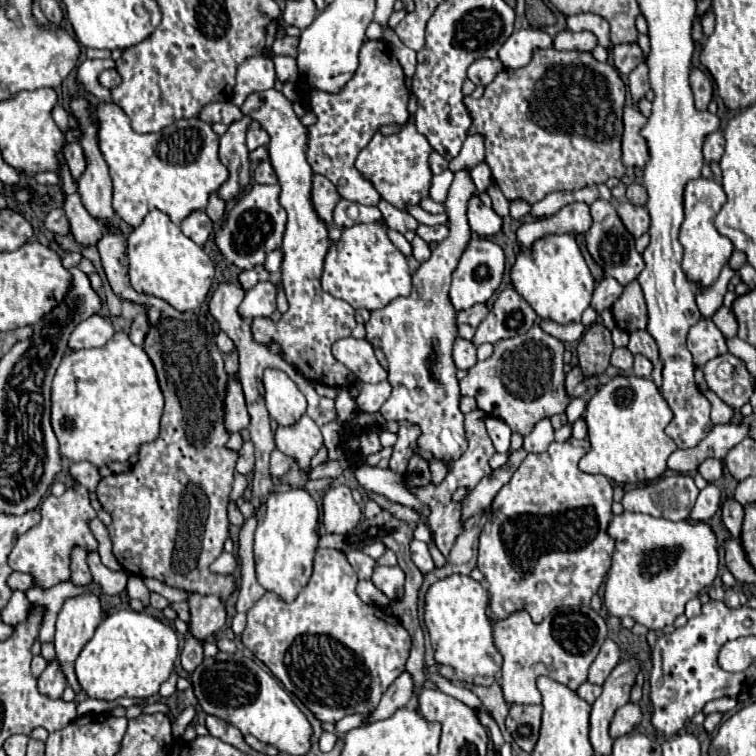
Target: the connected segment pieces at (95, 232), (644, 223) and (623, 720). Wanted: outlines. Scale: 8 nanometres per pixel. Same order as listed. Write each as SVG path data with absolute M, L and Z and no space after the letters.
M63 153L59 155L61 159L61 181L63 181L63 187L65 187L65 213L67 213L67 219L71 223L71 231L75 235L75 239L83 245L95 245L97 239L101 237L101 221L97 221L93 215L89 215L81 203L81 197L77 195L77 183L73 181L71 173L67 171L67 163L63 159Z
M621 201L621 203L617 203L617 213L619 213L623 225L627 227L627 231L635 239L639 239L643 233L647 233L649 213L645 207L637 207L637 205L631 205L629 201Z
M627 703L627 705L619 707L617 713L615 713L615 717L613 717L613 721L611 721L611 729L609 729L611 737L617 739L621 735L631 733L641 723L641 717L643 717L641 709L635 703Z

